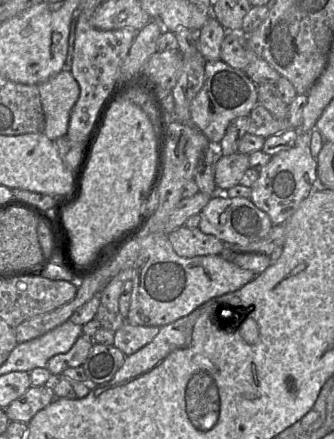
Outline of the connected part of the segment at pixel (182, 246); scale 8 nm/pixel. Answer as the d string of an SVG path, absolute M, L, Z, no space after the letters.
M181 226L168 234L177 255L192 258L204 255L220 255L225 243L213 235L204 234L198 228Z

